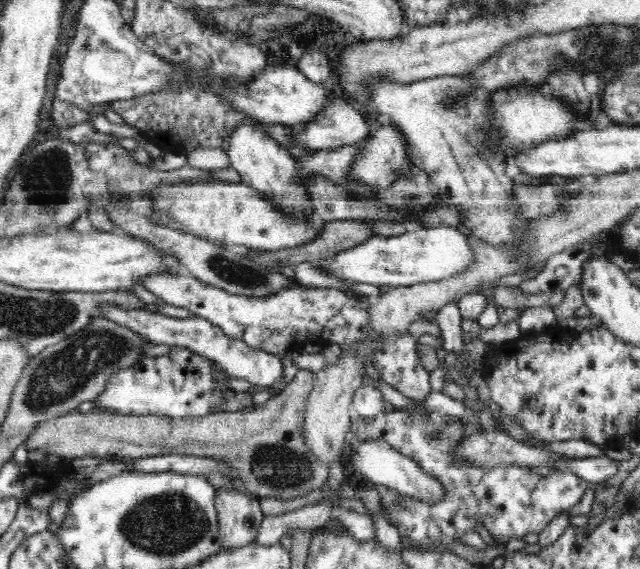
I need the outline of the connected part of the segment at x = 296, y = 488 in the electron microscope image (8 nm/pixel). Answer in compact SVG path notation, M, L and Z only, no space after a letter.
M299 370L293 380L286 384L280 394L270 397L264 404L254 405L252 410L240 412L210 413L203 417L188 417L172 419L168 416L136 416L113 414L113 412L79 413L71 411L64 416L48 420L36 426L36 431L23 443L29 451L42 450L50 455L64 456L67 458L82 458L84 456L123 456L126 459L139 459L151 456L184 454L203 456L218 461L224 461L238 471L246 492L261 497L280 497L282 500L296 498L310 493L316 488L321 488L327 482L327 468L316 463L311 452L303 442L304 417L308 396L314 390L316 375L310 370Z

